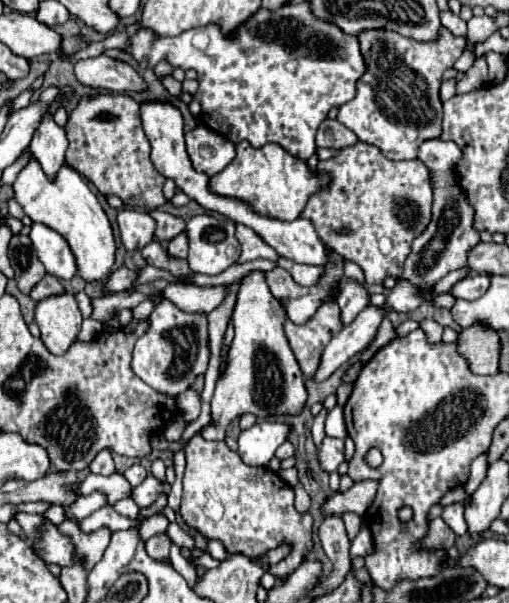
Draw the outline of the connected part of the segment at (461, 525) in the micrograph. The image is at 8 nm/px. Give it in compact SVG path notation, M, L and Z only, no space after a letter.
M453 503L443 507L441 519L451 527L451 531L455 535L465 535L467 533L467 523L464 517L465 507L463 503Z

